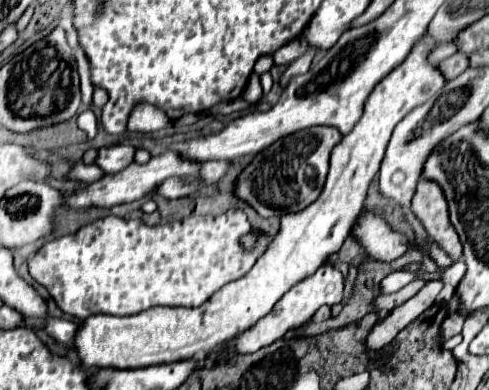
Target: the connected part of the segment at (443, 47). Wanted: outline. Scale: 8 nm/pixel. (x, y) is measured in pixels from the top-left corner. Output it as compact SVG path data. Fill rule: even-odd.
M441 43L441 45L433 51L431 61L439 63L441 59L445 59L445 57L449 57L449 55L453 55L453 53L457 53L457 45L453 45L453 43Z

